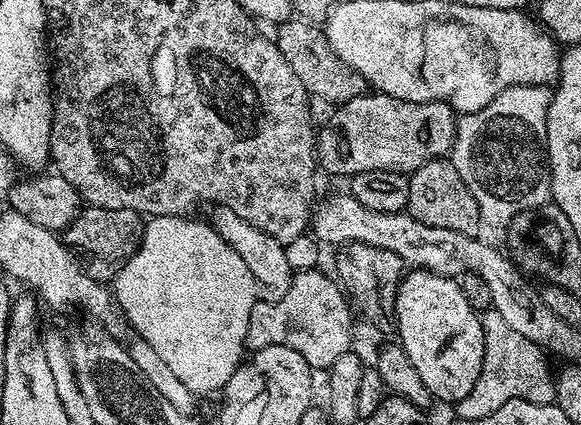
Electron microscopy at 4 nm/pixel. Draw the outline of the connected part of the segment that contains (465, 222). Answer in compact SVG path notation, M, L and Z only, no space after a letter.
M449 159L433 160L409 173L408 198L406 208L410 216L428 226L440 226L444 230L456 230L469 236L478 236L483 227L480 218L480 206L472 198L472 190L464 186L464 178L456 171Z

